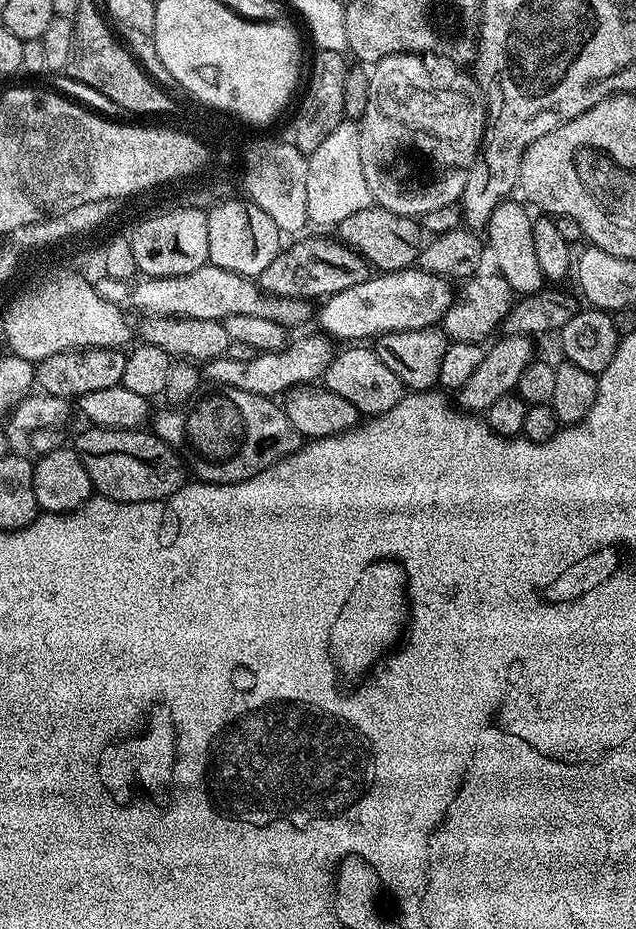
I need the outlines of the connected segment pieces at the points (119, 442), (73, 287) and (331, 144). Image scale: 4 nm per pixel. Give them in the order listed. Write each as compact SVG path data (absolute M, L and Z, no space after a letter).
M88 426L85 429L85 432L74 441L74 447L82 458L82 466L86 466L86 474L90 474L93 489L99 495L118 502L150 502L151 500L165 500L170 494L184 487L186 483L184 461L169 444L162 442L151 431L95 426Z
M75 278L56 284L44 291L36 292L28 299L20 300L15 308L12 308L11 315L6 319L5 328L8 329L8 336L11 337L14 348L10 351L13 356L21 356L33 362L39 362L50 358L50 354L59 352L71 352L78 348L118 348L123 349L124 343L131 336L134 336L134 328L128 325L124 317L125 309L121 305L110 302L98 294L95 283Z
M345 122L307 157L309 173L306 181L306 210L309 221L316 224L340 225L350 214L373 207L366 174L362 174L360 130L355 123Z

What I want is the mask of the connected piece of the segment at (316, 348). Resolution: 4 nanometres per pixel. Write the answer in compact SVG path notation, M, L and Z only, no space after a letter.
M316 330L313 336L300 336L293 344L292 341L285 343L277 352L257 351L256 356L250 358L250 362L238 362L227 354L217 356L215 360L207 361L203 365L202 376L205 381L212 380L208 382L216 386L229 384L238 390L246 390L246 394L276 398L299 384L319 381L330 362L335 359L337 351L333 337Z

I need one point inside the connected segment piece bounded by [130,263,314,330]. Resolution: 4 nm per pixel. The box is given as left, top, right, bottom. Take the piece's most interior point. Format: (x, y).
(212, 293)

